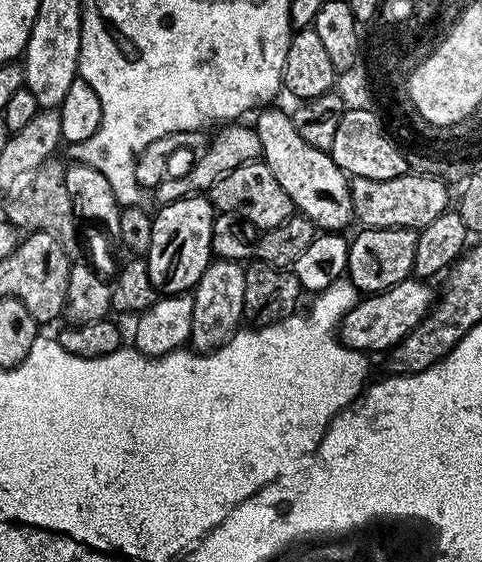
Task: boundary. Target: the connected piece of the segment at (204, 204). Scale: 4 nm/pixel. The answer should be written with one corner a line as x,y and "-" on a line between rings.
195,195
163,205
157,211
153,214
152,247
144,258
148,279
152,279
159,294
189,294
212,260
210,248
216,210
209,196

